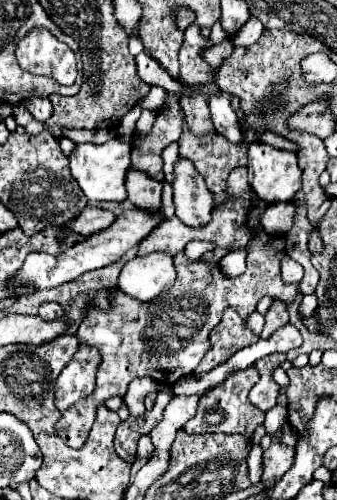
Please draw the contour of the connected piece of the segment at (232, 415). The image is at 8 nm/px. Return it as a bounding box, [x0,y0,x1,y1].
[182,367,264,439]

